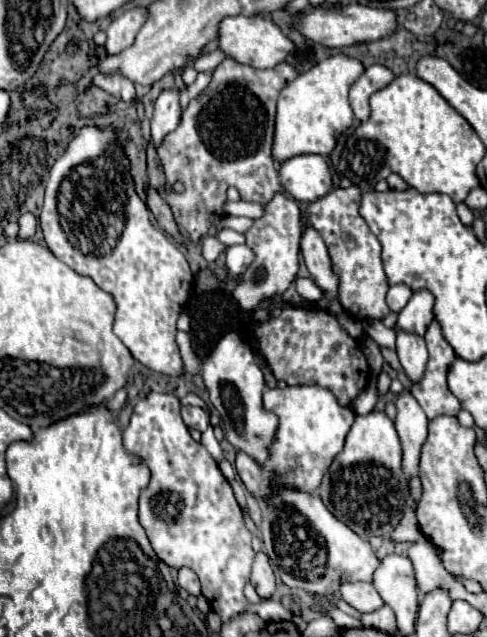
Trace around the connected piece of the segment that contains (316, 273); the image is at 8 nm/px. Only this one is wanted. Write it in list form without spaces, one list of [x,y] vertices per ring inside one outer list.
[[[310,223],[304,225],[302,239],[300,239],[300,249],[302,249],[304,263],[306,263],[312,279],[318,283],[318,287],[322,287],[326,291],[326,297],[320,301],[320,305],[324,307],[326,301],[336,297],[338,277],[332,273],[326,243],[320,239],[320,233]]]

